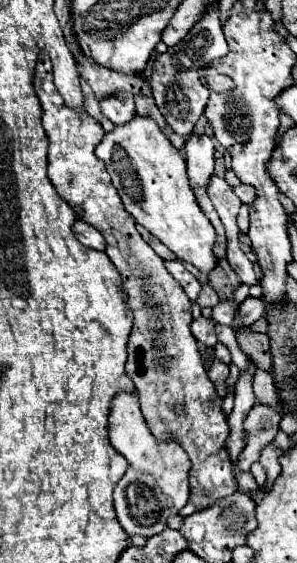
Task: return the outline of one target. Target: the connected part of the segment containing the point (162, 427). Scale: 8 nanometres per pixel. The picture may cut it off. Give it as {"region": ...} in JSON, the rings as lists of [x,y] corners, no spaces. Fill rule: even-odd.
{"region":[[[47,53],[39,55],[35,79],[35,93],[43,107],[43,127],[49,137],[49,181],[57,193],[75,209],[81,221],[95,227],[105,239],[105,253],[113,265],[121,271],[123,287],[129,295],[129,307],[135,317],[127,341],[127,375],[135,383],[139,393],[141,411],[157,439],[175,437],[185,447],[193,467],[189,475],[191,497],[181,517],[203,511],[215,501],[237,491],[233,477],[233,465],[225,451],[225,439],[229,437],[227,419],[221,411],[221,399],[203,367],[197,341],[189,329],[191,299],[185,295],[179,283],[171,277],[165,261],[143,241],[135,221],[123,209],[119,193],[111,185],[111,177],[99,159],[95,159],[95,147],[103,139],[105,131],[97,119],[89,113],[73,111],[65,105],[57,87],[53,85],[53,71]]]}

